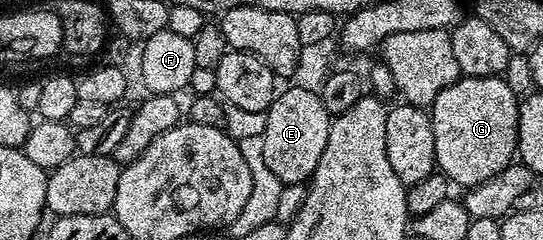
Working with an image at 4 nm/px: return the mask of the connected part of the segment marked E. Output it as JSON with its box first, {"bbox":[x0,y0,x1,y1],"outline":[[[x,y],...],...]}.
{"bbox":[263,88,332,185],"outline":[[[307,88],[282,89],[266,114],[263,157],[267,167],[284,185],[306,183],[323,156],[332,123],[332,117],[319,94],[314,89],[311,91]]]}

